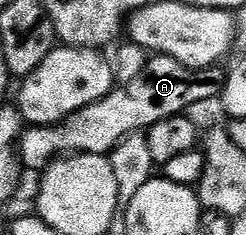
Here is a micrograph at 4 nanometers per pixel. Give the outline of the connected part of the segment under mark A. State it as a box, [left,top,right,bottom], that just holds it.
[19,55,226,170]

